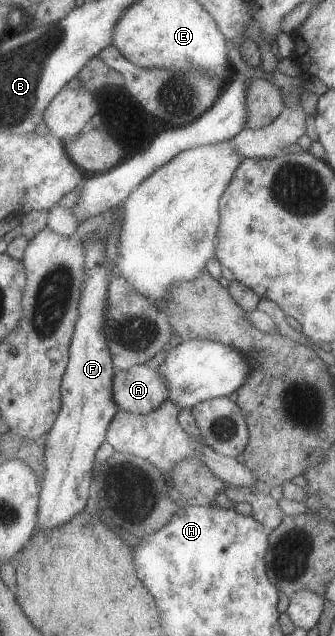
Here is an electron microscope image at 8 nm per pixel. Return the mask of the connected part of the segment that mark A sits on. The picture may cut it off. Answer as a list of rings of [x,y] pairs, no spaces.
[[[145,364],[117,371],[114,394],[120,411],[145,415],[153,413],[169,399],[169,386],[159,368]]]

